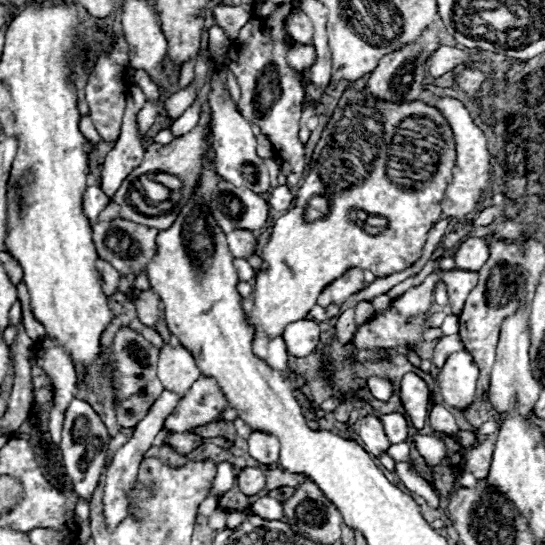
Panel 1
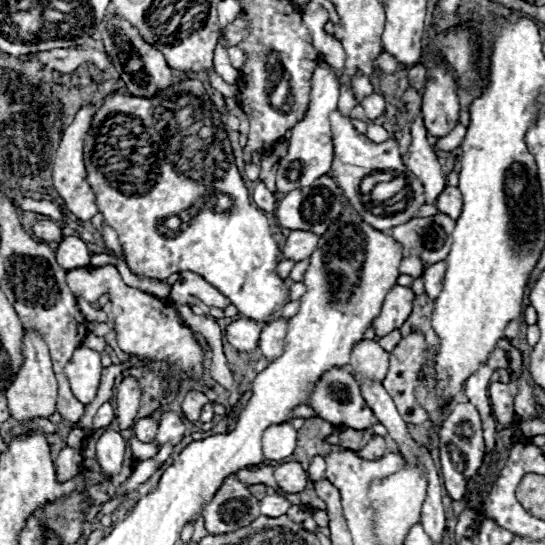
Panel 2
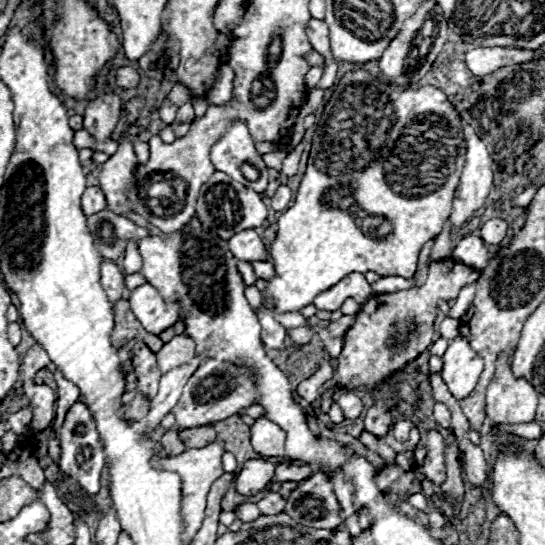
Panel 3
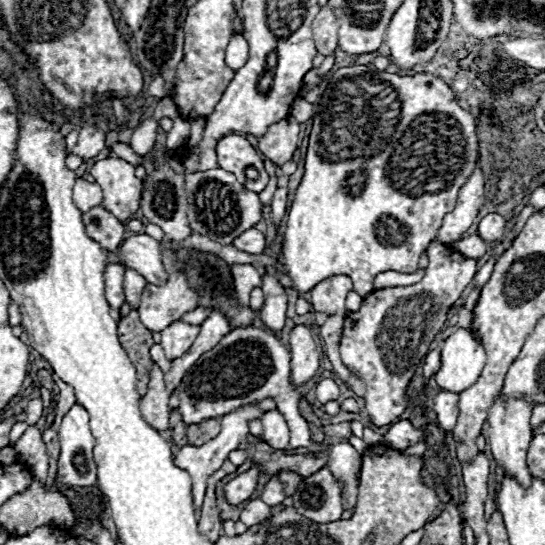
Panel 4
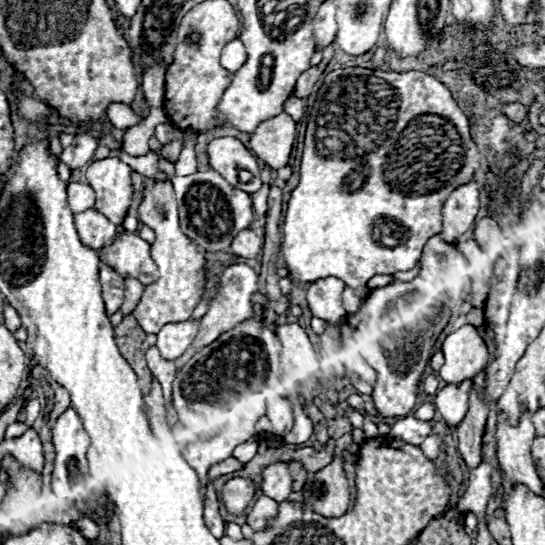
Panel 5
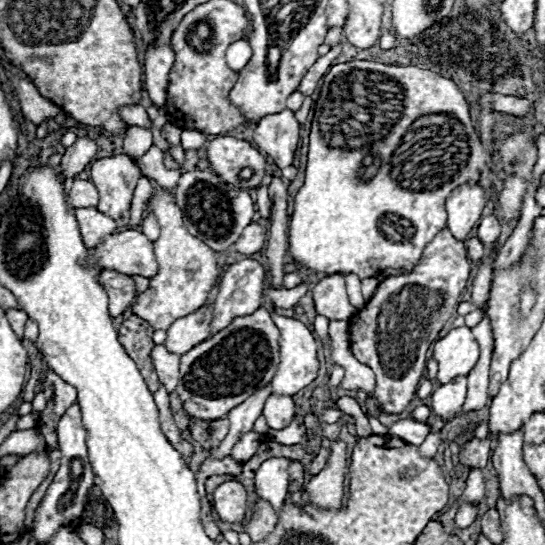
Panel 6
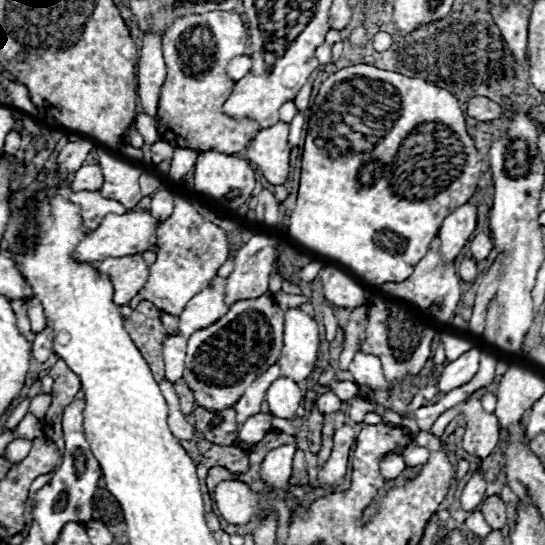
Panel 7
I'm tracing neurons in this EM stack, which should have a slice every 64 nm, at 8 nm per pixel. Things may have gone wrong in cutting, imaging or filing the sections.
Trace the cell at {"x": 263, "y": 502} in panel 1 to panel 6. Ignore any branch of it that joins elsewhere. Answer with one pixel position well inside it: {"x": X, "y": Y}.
{"x": 272, "y": 481}

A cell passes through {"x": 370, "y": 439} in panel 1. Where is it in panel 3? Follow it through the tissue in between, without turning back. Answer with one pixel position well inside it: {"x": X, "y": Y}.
{"x": 378, "y": 421}

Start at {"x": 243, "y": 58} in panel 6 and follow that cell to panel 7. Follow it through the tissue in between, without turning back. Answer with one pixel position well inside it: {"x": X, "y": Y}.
{"x": 239, "y": 66}

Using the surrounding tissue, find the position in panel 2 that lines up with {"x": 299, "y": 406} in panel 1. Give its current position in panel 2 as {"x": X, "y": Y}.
{"x": 245, "y": 406}

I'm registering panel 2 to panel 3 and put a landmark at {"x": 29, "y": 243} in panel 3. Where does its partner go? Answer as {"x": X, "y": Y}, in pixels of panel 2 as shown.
{"x": 515, "y": 243}

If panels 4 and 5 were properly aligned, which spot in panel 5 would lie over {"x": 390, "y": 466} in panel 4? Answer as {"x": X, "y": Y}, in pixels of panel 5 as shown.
{"x": 395, "y": 463}

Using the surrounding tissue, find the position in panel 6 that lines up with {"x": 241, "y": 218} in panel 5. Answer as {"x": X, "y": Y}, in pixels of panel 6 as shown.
{"x": 246, "y": 215}

